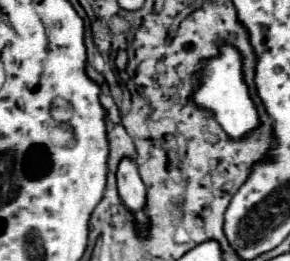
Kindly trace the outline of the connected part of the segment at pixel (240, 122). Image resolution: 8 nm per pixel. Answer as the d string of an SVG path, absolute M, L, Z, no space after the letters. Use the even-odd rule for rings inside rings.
M222 47L222 53L222 57L208 61L206 69L202 71L202 85L196 89L192 99L200 107L210 109L214 113L214 119L232 139L240 139L254 127L258 127L258 113L242 79L242 57L238 57L238 53L232 47Z

